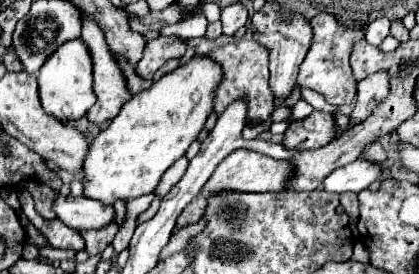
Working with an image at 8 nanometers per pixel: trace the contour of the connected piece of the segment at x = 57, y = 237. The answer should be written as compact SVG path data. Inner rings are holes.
M20 191L18 199L20 199L22 211L30 219L30 223L38 231L42 231L42 235L48 239L48 243L52 247L58 247L58 249L76 249L76 251L84 249L84 239L82 239L80 231L70 229L68 225L64 225L58 219L44 219L42 215L38 215L36 209L34 209L34 203L32 203L30 195L26 195L26 191Z

